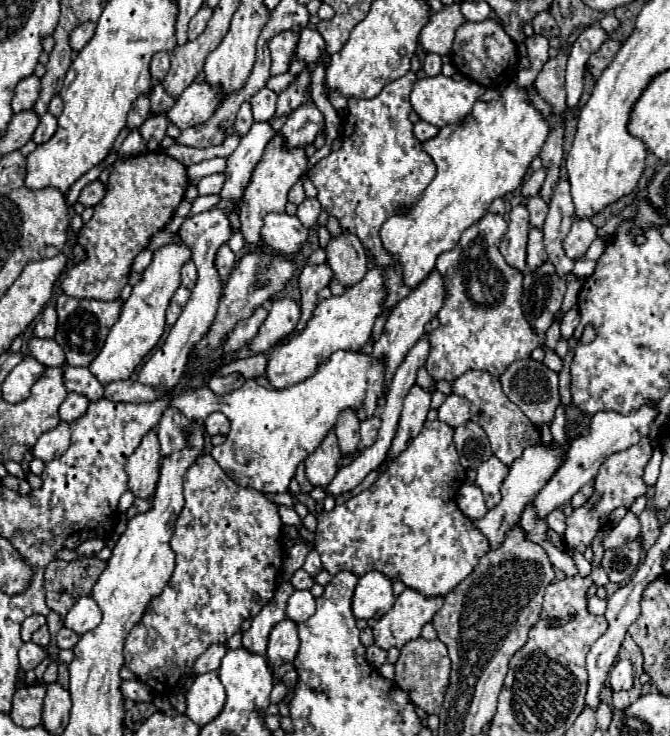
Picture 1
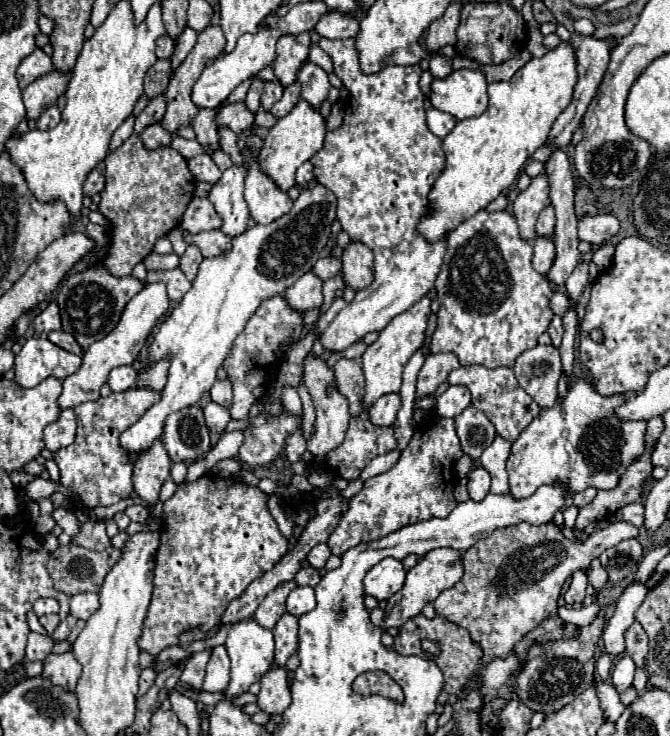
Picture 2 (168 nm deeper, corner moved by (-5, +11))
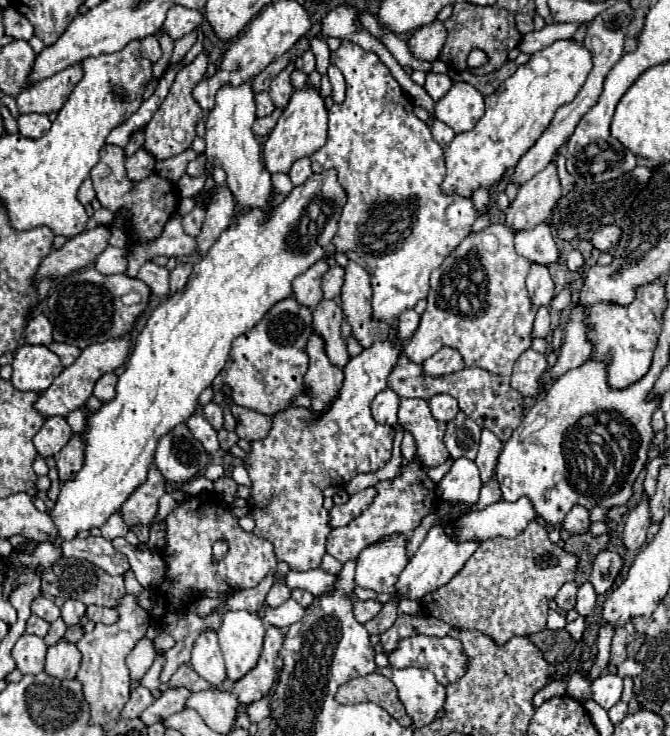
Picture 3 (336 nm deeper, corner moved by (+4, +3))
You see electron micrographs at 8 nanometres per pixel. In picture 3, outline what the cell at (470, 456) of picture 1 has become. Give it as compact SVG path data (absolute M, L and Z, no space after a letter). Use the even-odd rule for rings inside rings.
M459 412L451 422L447 422L447 432L445 432L445 446L451 458L475 460L479 448L479 436L481 428L463 412Z

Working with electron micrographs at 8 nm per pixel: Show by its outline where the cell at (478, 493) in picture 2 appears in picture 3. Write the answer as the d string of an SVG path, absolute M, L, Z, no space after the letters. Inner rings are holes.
M455 460L449 474L437 484L437 492L443 500L455 502L455 504L475 504L479 500L481 490L481 478L479 470L475 468L473 460Z

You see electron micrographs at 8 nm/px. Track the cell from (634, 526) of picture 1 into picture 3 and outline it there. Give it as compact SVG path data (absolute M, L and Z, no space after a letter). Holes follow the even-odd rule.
M535 520L517 538L511 538L511 540L495 538L495 540L485 540L483 544L479 544L479 548L461 568L461 572L451 580L451 584L445 584L443 588L437 588L435 592L423 596L419 604L423 612L427 612L429 616L439 618L441 622L451 624L461 630L483 632L497 646L503 646L513 636L529 636L529 634L545 630L549 602L555 598L555 594L565 582L571 582L575 578L577 562L579 558L575 554L569 554L559 544L551 542L547 536L545 524Z

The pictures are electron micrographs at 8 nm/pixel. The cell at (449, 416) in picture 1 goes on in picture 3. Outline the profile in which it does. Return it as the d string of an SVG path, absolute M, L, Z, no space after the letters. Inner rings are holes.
M437 394L429 400L429 408L435 420L439 422L451 422L455 418L455 414L459 412L459 404L453 396L449 394Z

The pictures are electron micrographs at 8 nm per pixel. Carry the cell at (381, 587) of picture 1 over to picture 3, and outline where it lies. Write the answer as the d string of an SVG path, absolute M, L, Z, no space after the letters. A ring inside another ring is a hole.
M391 534L385 542L375 542L359 554L355 584L383 594L395 586L405 564L405 536Z

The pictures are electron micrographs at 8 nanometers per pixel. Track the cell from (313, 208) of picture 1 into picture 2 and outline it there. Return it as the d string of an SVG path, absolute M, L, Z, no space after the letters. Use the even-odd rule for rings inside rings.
M314 184L300 192L288 214L266 226L254 224L232 238L230 250L202 260L192 288L176 304L170 316L160 322L160 328L148 346L146 366L168 360L168 382L160 400L152 404L136 424L120 434L120 446L130 462L148 450L154 440L162 438L168 414L200 402L200 398L210 392L216 382L216 370L224 364L234 346L234 338L244 330L258 306L272 296L284 294L284 290L288 290L302 274L312 270L328 244L330 226L336 220L336 206L336 196L322 184Z

